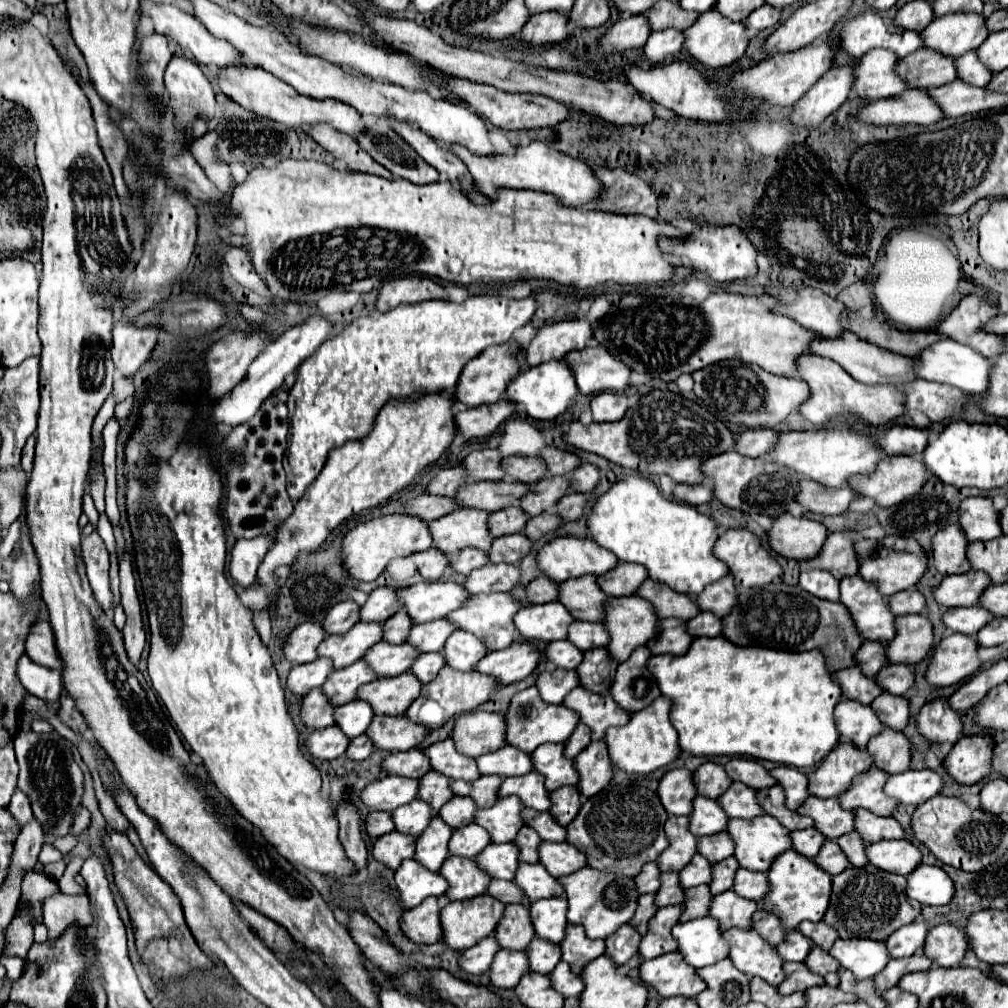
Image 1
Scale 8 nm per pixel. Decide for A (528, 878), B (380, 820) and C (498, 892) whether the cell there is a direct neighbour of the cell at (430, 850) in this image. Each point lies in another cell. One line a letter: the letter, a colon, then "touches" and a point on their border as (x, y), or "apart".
A: apart
B: apart
C: apart

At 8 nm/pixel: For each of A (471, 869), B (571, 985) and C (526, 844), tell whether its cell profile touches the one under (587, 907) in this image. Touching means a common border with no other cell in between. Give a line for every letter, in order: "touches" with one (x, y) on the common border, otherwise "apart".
A: apart
B: apart
C: apart

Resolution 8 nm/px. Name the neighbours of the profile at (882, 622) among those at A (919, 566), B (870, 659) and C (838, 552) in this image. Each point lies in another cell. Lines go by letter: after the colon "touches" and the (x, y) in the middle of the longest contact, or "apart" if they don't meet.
A: touches (872, 583)
B: touches (875, 640)
C: touches (847, 576)

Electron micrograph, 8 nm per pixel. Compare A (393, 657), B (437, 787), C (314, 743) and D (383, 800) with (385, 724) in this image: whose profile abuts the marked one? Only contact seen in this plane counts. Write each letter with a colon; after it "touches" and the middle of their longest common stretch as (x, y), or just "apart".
A: apart
B: apart
C: apart
D: apart

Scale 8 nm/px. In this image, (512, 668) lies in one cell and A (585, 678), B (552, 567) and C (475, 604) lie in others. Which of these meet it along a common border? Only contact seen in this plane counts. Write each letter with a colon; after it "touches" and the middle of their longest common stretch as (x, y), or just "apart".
A: apart
B: apart
C: touches (504, 647)

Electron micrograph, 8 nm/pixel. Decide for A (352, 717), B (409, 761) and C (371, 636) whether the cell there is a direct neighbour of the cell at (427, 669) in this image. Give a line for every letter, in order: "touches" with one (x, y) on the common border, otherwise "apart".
A: apart
B: apart
C: apart

